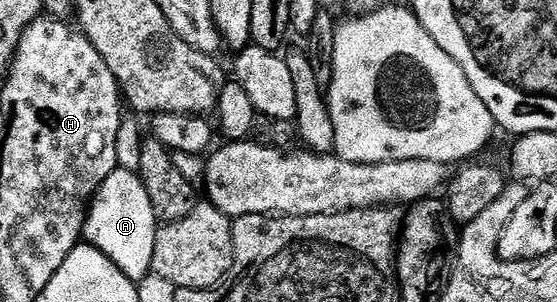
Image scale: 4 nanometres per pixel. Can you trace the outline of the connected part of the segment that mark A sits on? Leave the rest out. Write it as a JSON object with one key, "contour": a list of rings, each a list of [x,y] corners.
{"contour":[[[117,168],[113,174],[106,176],[89,205],[83,237],[87,245],[97,246],[131,282],[138,284],[147,274],[153,273],[157,229],[158,219],[139,173]]]}

